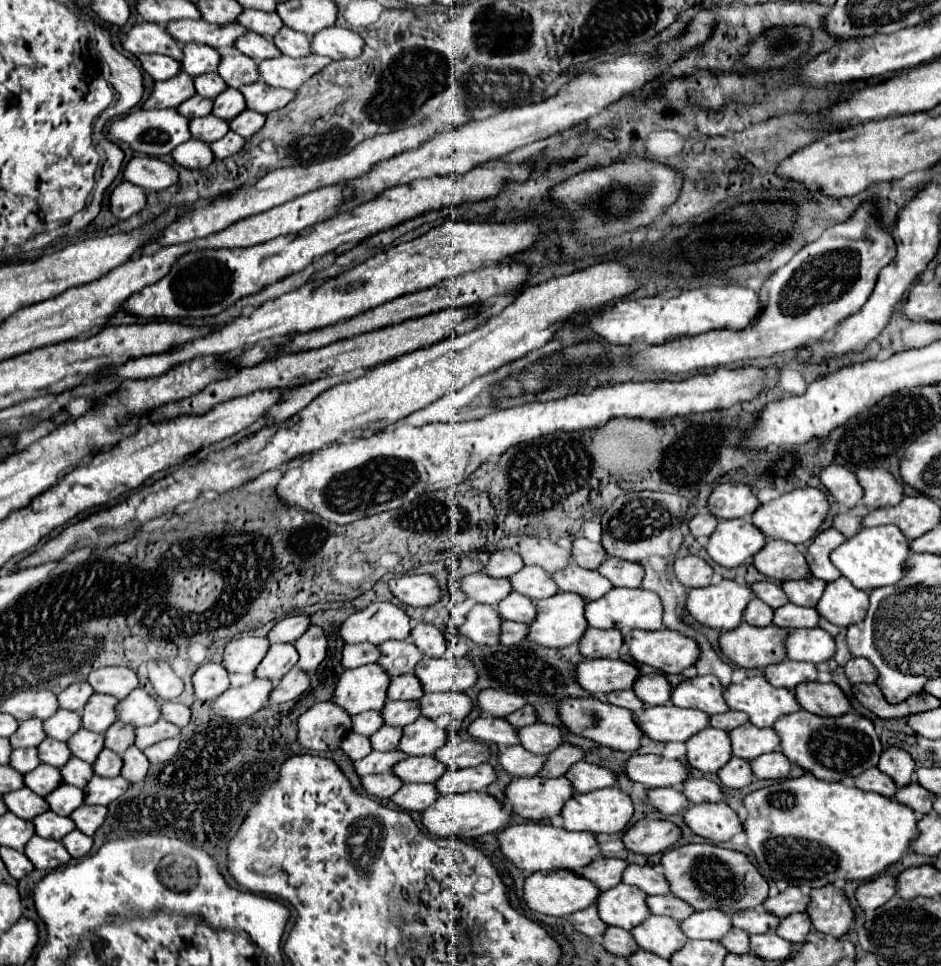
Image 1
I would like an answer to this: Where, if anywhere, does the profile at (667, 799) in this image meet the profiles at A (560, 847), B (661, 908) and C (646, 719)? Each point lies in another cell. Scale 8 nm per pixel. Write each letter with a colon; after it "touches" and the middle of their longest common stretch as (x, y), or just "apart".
A: apart
B: apart
C: apart

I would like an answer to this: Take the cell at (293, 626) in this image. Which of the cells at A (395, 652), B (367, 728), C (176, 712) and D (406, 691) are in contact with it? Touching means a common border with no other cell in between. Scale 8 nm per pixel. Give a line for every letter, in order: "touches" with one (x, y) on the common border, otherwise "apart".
A: apart
B: apart
C: apart
D: apart

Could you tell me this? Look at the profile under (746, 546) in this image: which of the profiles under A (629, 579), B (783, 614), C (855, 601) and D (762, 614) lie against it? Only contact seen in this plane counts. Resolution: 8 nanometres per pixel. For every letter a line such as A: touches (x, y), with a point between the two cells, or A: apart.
A: apart
B: apart
C: apart
D: apart

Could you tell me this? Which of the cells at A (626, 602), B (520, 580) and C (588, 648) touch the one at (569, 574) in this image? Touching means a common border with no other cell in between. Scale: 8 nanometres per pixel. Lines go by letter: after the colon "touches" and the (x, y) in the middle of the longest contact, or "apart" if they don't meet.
A: touches (601, 596)
B: touches (555, 582)
C: apart

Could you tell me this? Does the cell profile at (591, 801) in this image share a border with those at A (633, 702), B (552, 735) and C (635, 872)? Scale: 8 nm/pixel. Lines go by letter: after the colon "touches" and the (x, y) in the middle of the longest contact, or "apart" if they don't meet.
A: apart
B: apart
C: apart

